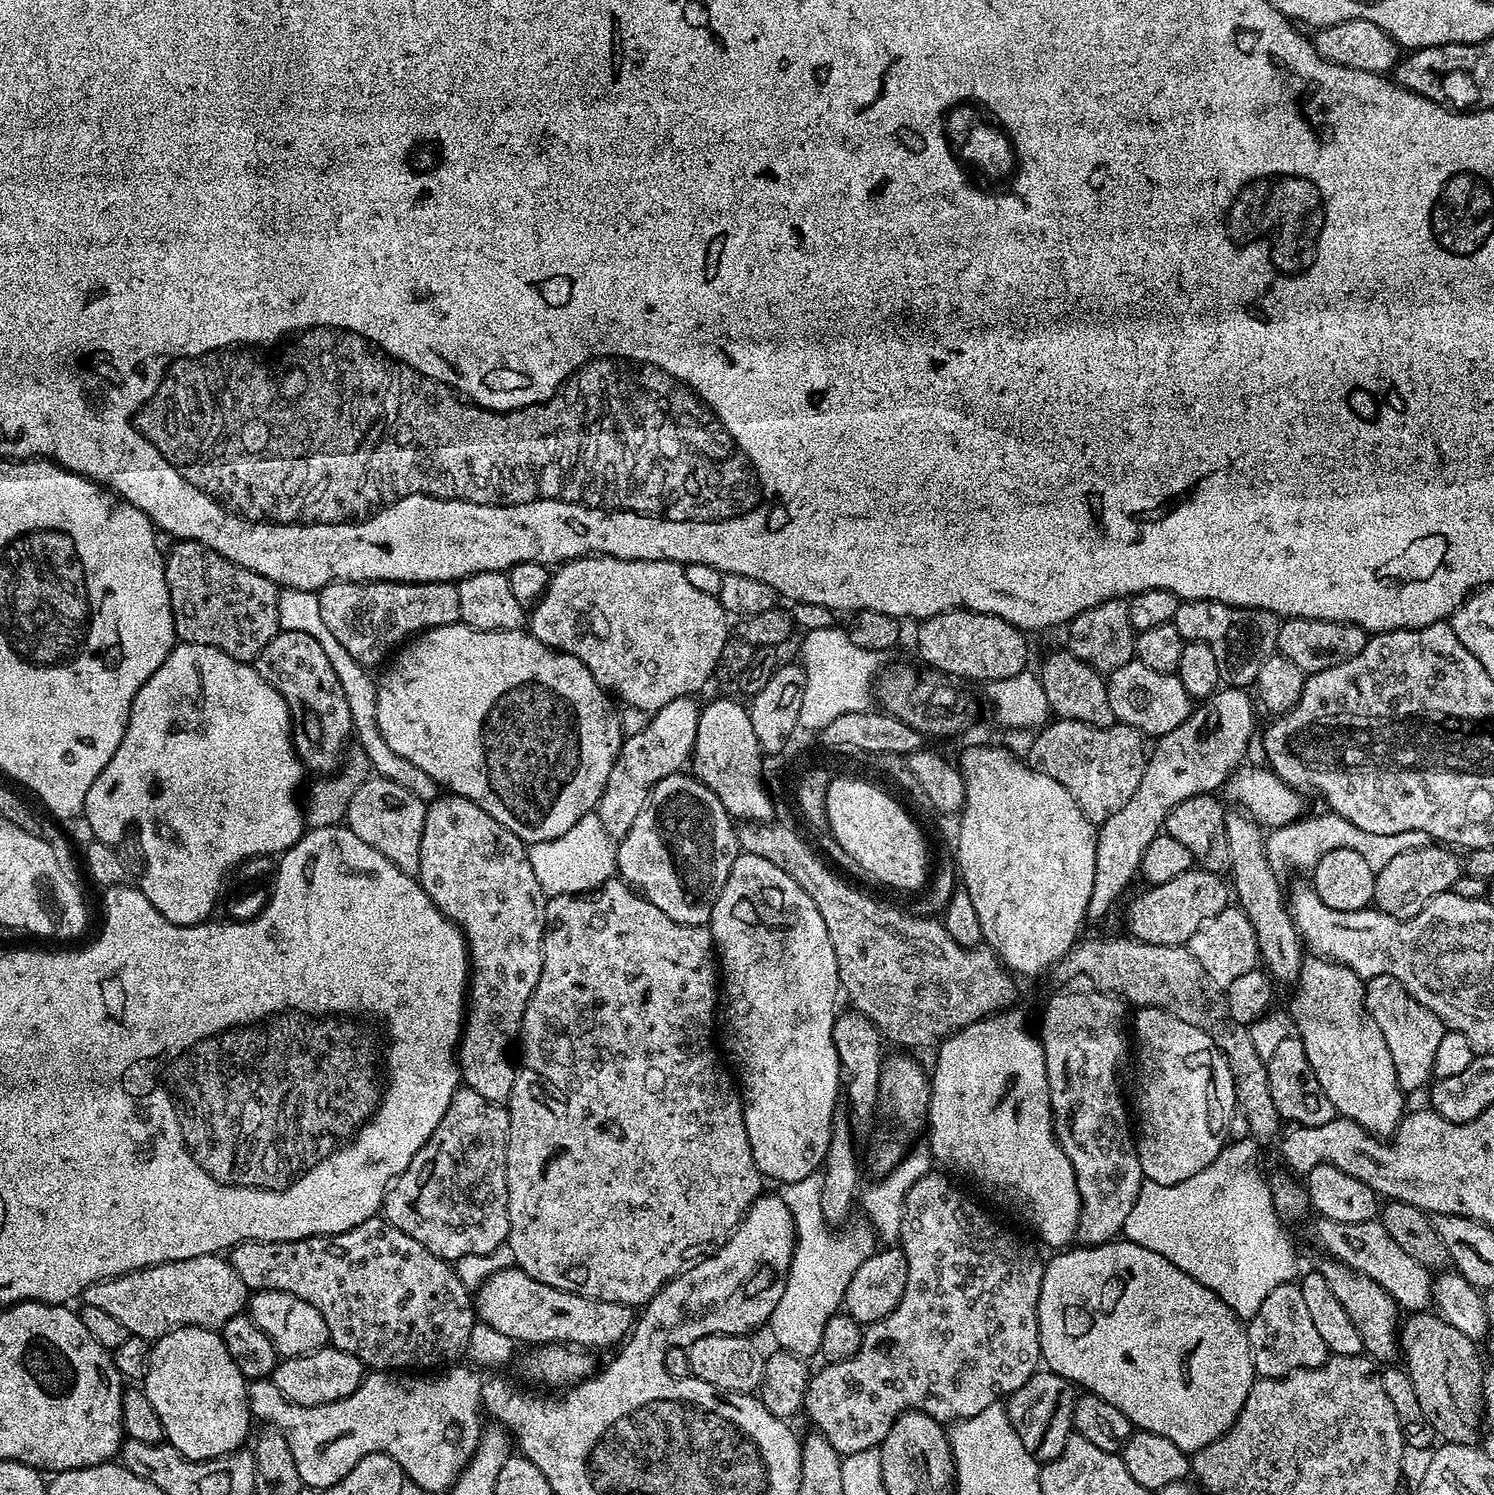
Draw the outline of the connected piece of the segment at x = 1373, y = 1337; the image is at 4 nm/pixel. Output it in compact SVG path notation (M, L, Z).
M1324 1258L1321 1264L1318 1264L1318 1270L1326 1282L1330 1282L1330 1290L1334 1290L1334 1298L1342 1302L1342 1310L1350 1318L1350 1322L1358 1330L1358 1334L1364 1343L1364 1352L1378 1362L1390 1362L1398 1354L1398 1305L1394 1297L1378 1282L1366 1278L1360 1272L1355 1272L1350 1266L1341 1264L1338 1260Z

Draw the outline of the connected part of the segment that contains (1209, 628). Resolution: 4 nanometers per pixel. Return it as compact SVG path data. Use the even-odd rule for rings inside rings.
M1185 600L1172 623L1185 642L1206 642L1218 662L1218 674L1225 685L1247 689L1255 685L1262 662L1276 652L1281 617L1261 608L1236 608L1213 600Z

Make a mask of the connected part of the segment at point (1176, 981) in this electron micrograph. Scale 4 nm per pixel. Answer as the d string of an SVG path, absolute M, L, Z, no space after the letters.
M1127 938L1128 940L1084 940L1081 939L1079 942L1072 945L1072 949L1067 952L1061 960L1051 969L1050 976L1053 976L1058 983L1064 984L1060 986L1067 986L1071 991L1074 992L1086 992L1089 989L1095 990L1097 992L1111 992L1121 998L1123 998L1129 1005L1136 1004L1135 1006L1147 1006L1149 1008L1166 1008L1169 1010L1175 1010L1180 1019L1190 1022L1190 1026L1198 1026L1202 1031L1211 1038L1212 1041L1218 1046L1220 1053L1226 1058L1226 1062L1230 1066L1232 1071L1232 1077L1234 1078L1234 1086L1236 1087L1236 1103L1238 1105L1239 1111L1242 1113L1244 1111L1244 1120L1248 1123L1248 1128L1253 1137L1261 1138L1260 1136L1272 1136L1275 1137L1277 1133L1281 1131L1282 1121L1278 1110L1274 1106L1274 1098L1270 1098L1270 1082L1268 1081L1268 1066L1265 1057L1260 1056L1260 1052L1256 1049L1256 1044L1252 1041L1252 1036L1247 1027L1238 1022L1234 1022L1234 1018L1230 1018L1230 1010L1228 1009L1227 1002L1224 1001L1223 995L1214 987L1214 985L1209 982L1207 974L1202 970L1202 966L1198 966L1198 958L1194 958L1194 954L1190 954L1187 947L1181 946L1179 944L1144 944L1140 940L1135 938Z

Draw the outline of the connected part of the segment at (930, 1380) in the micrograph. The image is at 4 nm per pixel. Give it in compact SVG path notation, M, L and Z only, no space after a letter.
M936 1170L929 1171L923 1176L906 1194L904 1203L904 1217L900 1226L898 1246L904 1252L908 1277L906 1278L906 1290L900 1299L900 1305L890 1315L881 1320L867 1325L863 1329L864 1337L858 1349L849 1360L838 1360L825 1363L820 1373L813 1375L808 1382L808 1389L804 1394L803 1411L808 1412L812 1419L811 1427L822 1433L826 1442L834 1446L834 1450L844 1456L854 1454L858 1450L876 1448L884 1443L884 1439L890 1434L894 1422L904 1412L913 1410L924 1412L927 1416L933 1416L941 1422L955 1422L965 1420L982 1410L986 1406L997 1403L1001 1398L1012 1395L1018 1386L1035 1374L1041 1367L1042 1357L1040 1355L1040 1331L1038 1330L1038 1298L1040 1287L1044 1277L1045 1261L1024 1240L1019 1240L1012 1232L1007 1232L1000 1224L995 1224L990 1217L984 1216L984 1212L972 1200L967 1200L950 1181L944 1176L939 1176Z

